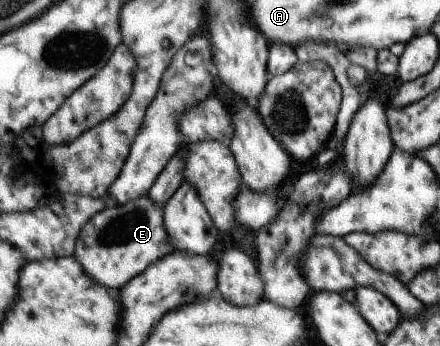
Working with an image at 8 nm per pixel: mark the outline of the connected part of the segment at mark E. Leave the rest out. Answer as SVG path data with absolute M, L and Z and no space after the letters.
M142 197L137 201L129 202L125 206L109 208L95 214L83 226L83 230L81 230L79 238L77 238L74 257L79 260L81 268L93 282L117 290L139 276L139 274L144 274L145 270L148 270L153 264L160 262L172 253L175 253L175 244L171 242L167 226L165 226L165 210L157 202L153 202L151 198Z

